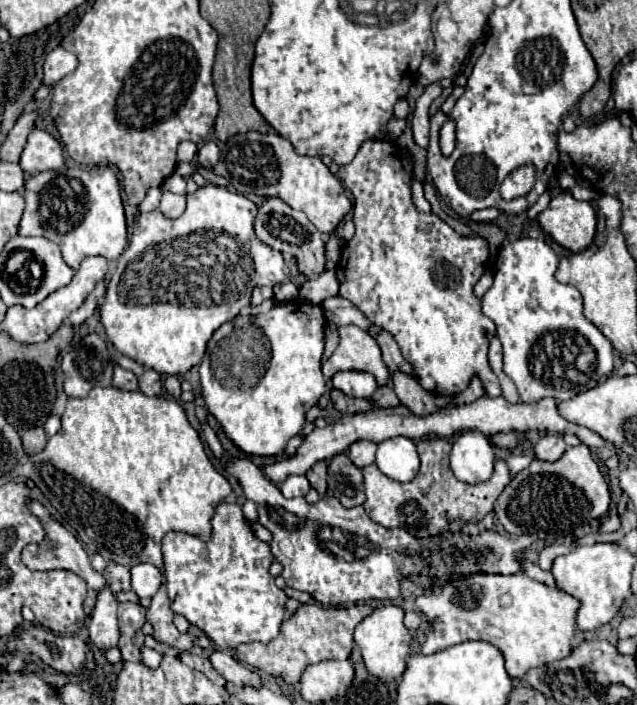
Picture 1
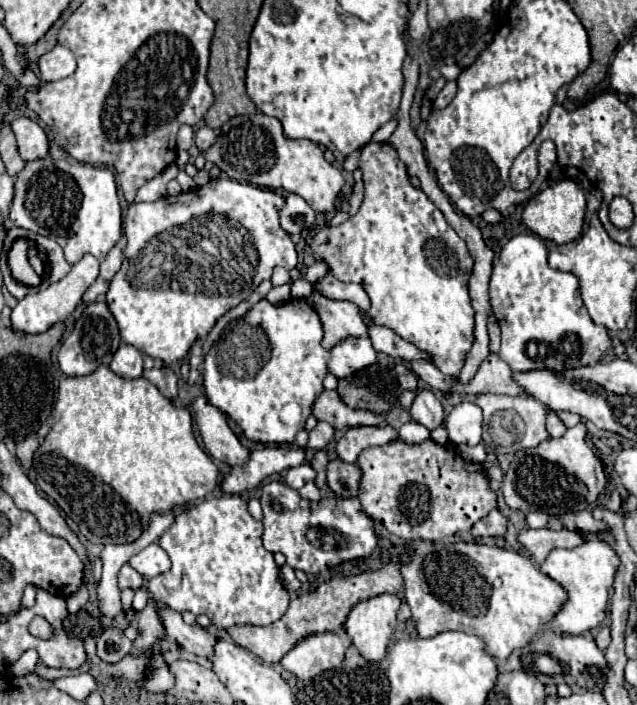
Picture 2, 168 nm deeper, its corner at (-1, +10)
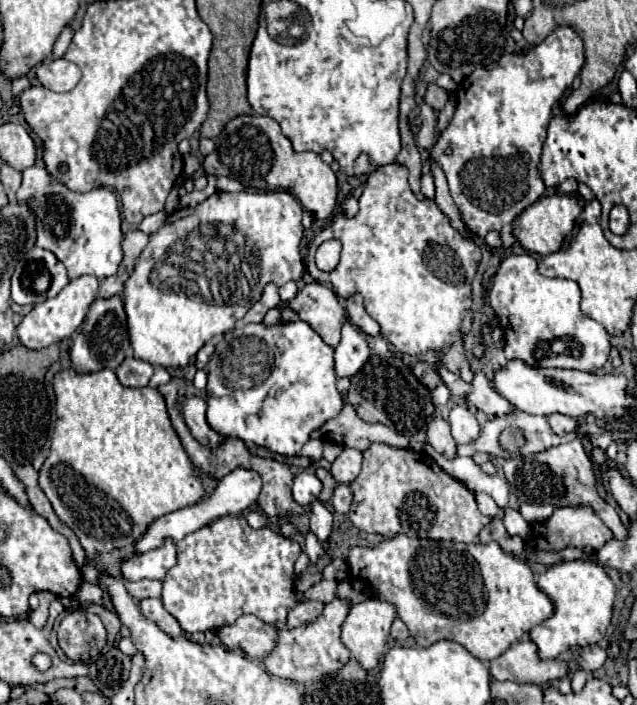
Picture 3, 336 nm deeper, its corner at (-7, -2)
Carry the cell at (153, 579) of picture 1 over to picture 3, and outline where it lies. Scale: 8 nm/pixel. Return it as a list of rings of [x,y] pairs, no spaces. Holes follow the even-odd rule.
[[[169,540],[169,544],[155,548],[153,552],[145,552],[141,556],[131,556],[123,562],[121,574],[125,580],[163,580],[165,574],[177,564],[175,558],[175,544]]]

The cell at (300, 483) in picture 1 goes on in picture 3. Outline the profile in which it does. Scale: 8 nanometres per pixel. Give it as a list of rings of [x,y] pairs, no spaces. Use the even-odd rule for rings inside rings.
[[[301,472],[293,480],[293,500],[301,506],[311,504],[319,498],[321,492],[321,480],[313,472]]]

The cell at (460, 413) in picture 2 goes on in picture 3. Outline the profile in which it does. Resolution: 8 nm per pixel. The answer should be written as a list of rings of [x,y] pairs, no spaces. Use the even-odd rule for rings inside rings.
[[[455,406],[449,414],[449,424],[451,424],[451,434],[457,444],[471,444],[479,438],[481,426],[475,418],[475,412],[471,412],[467,406]]]

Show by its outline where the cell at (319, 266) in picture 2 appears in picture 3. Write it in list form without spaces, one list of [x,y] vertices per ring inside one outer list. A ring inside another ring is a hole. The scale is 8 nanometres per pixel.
[[[307,284],[291,300],[291,308],[299,314],[301,320],[311,324],[311,328],[323,338],[325,344],[337,348],[341,340],[341,328],[345,322],[349,322],[349,318],[345,306],[327,284]]]

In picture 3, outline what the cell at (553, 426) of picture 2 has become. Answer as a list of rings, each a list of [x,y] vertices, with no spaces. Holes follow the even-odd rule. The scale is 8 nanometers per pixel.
[[[553,414],[553,416],[549,416],[547,420],[549,420],[549,424],[551,424],[551,428],[553,428],[553,432],[555,432],[557,436],[567,436],[567,434],[573,432],[575,426],[577,426],[577,420],[573,420],[571,416]]]

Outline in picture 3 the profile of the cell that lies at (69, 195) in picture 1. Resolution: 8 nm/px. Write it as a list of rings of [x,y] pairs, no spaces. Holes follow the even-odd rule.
[[[35,164],[33,168],[23,170],[17,204],[27,204],[27,208],[35,214],[37,246],[53,252],[65,264],[69,278],[79,278],[83,274],[107,278],[117,272],[123,258],[123,232],[119,202],[111,188],[101,186],[89,192],[73,192],[63,182],[53,178],[45,166]]]

